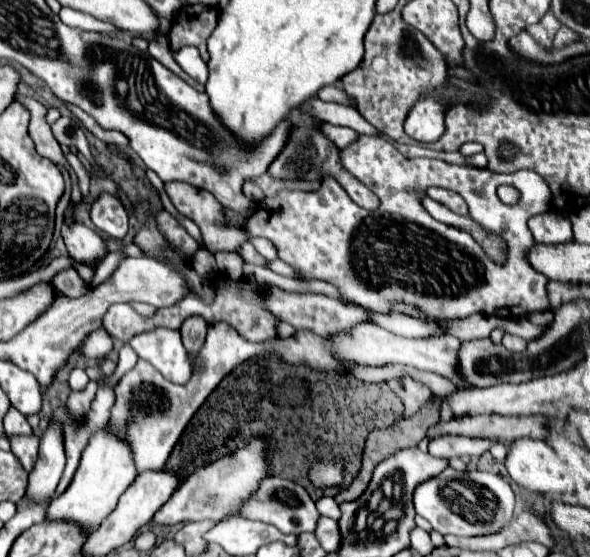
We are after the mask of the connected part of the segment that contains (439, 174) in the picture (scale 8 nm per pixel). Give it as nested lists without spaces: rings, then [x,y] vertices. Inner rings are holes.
[[[360,134],[356,142],[352,142],[350,146],[346,146],[346,148],[340,152],[340,162],[342,162],[342,166],[344,166],[344,168],[346,168],[346,170],[348,170],[356,180],[360,180],[364,186],[368,186],[368,188],[378,196],[380,206],[378,206],[376,210],[372,210],[372,212],[370,212],[370,210],[364,210],[364,208],[360,208],[358,204],[354,204],[354,202],[350,200],[350,196],[346,194],[346,190],[340,186],[340,182],[338,182],[336,178],[332,178],[332,176],[324,176],[324,178],[322,178],[321,186],[316,190],[316,192],[280,190],[274,198],[270,198],[270,200],[262,200],[262,202],[260,202],[262,206],[258,206],[258,202],[256,202],[258,218],[262,218],[262,236],[264,236],[264,238],[268,238],[268,240],[274,244],[274,248],[276,248],[276,252],[278,252],[278,258],[280,258],[280,260],[284,260],[288,266],[292,266],[292,268],[296,270],[298,280],[324,280],[324,282],[328,282],[328,284],[334,284],[334,286],[338,288],[338,292],[340,292],[340,296],[342,296],[344,300],[352,302],[354,306],[362,306],[362,308],[366,308],[366,310],[374,310],[374,312],[380,312],[380,314],[394,314],[394,308],[390,306],[392,302],[410,304],[410,306],[416,306],[416,308],[424,314],[424,318],[426,318],[426,320],[458,320],[458,318],[466,318],[466,316],[476,314],[476,312],[478,312],[478,314],[488,314],[488,316],[514,316],[514,318],[522,318],[522,314],[526,314],[526,312],[544,312],[544,310],[550,310],[550,300],[548,300],[548,292],[546,292],[548,278],[546,278],[544,274],[536,272],[536,270],[530,266],[530,262],[528,262],[528,252],[530,252],[530,248],[532,248],[536,242],[534,242],[534,238],[532,238],[530,228],[526,226],[526,222],[528,222],[528,218],[530,218],[530,216],[540,214],[540,212],[547,212],[552,206],[550,188],[548,188],[546,180],[542,180],[542,176],[537,174],[535,171],[519,170],[511,174],[498,174],[490,172],[490,170],[472,170],[472,168],[468,168],[468,166],[448,164],[448,162],[444,162],[444,160],[430,160],[430,158],[414,158],[414,160],[406,160],[406,158],[404,158],[396,148],[394,148],[394,144],[392,144],[392,142],[388,142],[386,138],[380,138],[380,136],[366,136],[366,134]],[[500,184],[512,184],[512,186],[516,186],[516,188],[526,188],[526,186],[528,186],[526,190],[532,190],[532,192],[520,192],[520,200],[518,200],[516,204],[512,204],[512,206],[510,206],[510,204],[504,204],[504,202],[496,196],[496,188],[498,188]],[[430,186],[442,186],[442,188],[448,188],[448,190],[460,192],[460,196],[468,200],[470,216],[472,216],[478,224],[482,224],[486,230],[492,230],[492,232],[500,234],[500,236],[506,240],[506,244],[508,244],[508,260],[506,260],[506,266],[496,266],[494,262],[490,262],[490,260],[488,260],[488,256],[484,254],[482,246],[480,246],[480,244],[476,244],[476,242],[474,242],[474,238],[472,238],[470,234],[458,232],[456,228],[450,228],[450,226],[446,226],[446,224],[442,224],[442,222],[434,220],[434,218],[432,218],[432,216],[422,208],[420,198],[422,198],[424,190],[426,190],[426,188],[430,188]]]

